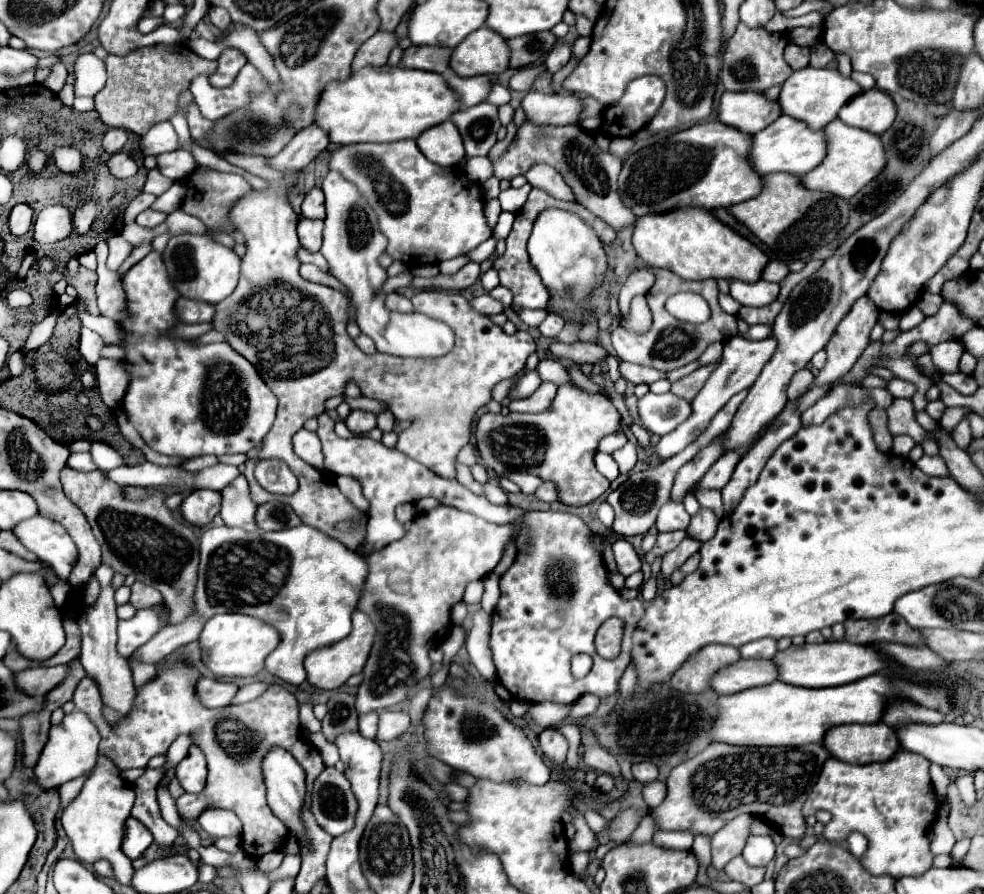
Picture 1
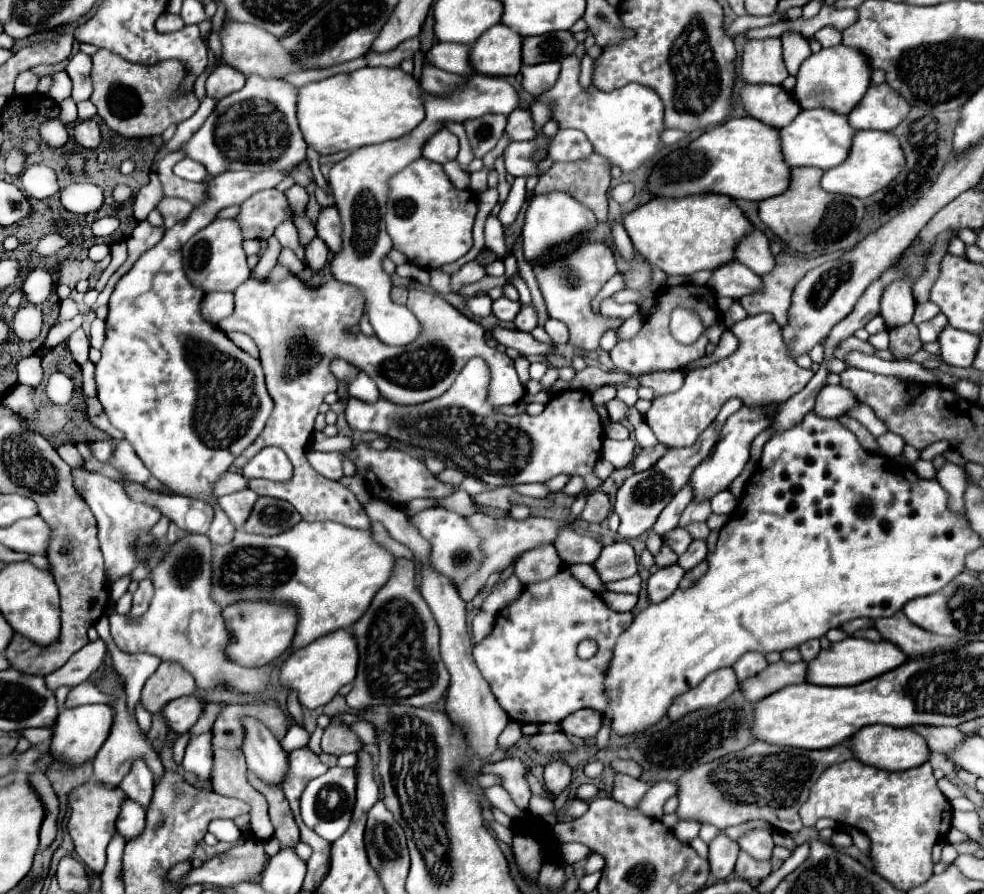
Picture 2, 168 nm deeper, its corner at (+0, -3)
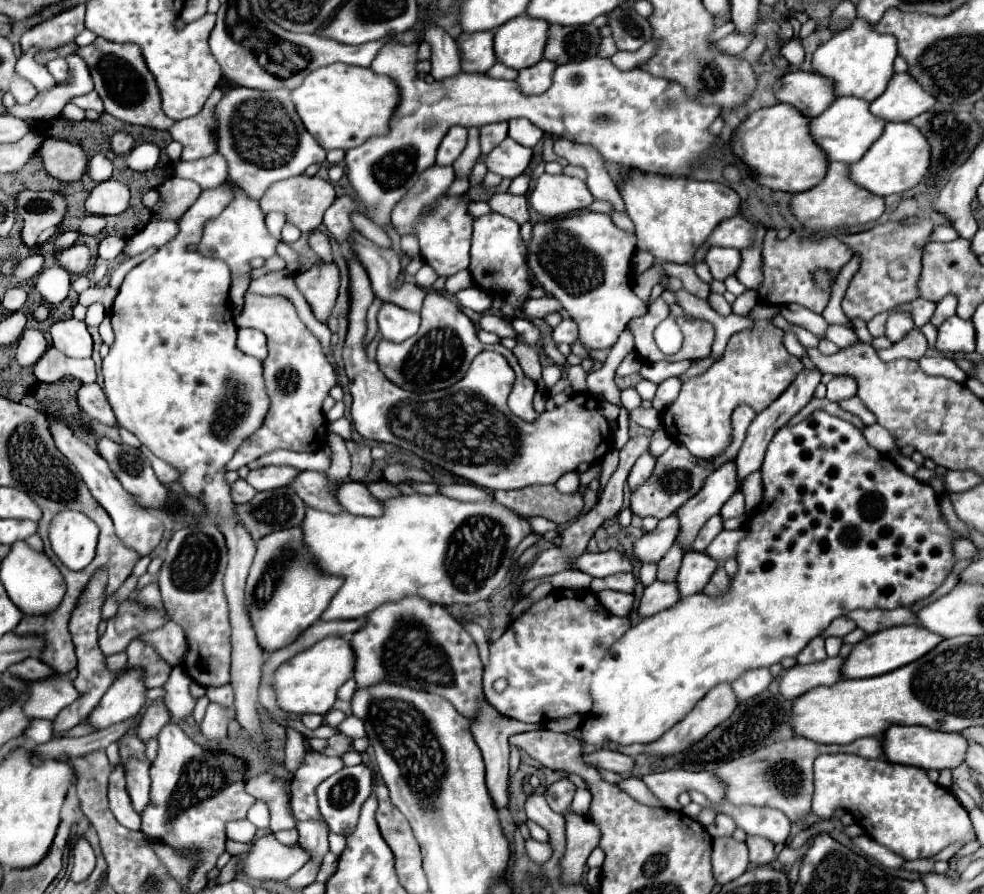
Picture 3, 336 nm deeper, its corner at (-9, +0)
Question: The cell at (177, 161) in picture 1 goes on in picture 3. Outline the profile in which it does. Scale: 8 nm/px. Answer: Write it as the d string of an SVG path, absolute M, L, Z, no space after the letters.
M211 154L209 158L193 160L193 162L177 162L173 168L175 176L197 182L203 190L215 188L227 180L227 166L221 154Z

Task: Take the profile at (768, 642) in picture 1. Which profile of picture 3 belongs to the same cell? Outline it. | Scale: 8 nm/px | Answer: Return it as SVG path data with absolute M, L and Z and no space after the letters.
M769 668L747 670L747 672L743 672L733 682L733 690L735 690L739 702L743 702L745 698L755 698L763 690L767 690L767 686L771 684L771 680L773 680L773 676L771 676L771 670Z

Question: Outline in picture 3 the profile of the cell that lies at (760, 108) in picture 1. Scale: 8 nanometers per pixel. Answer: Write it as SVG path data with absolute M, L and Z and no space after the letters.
M789 72L773 86L777 102L795 106L803 116L815 118L833 102L833 92L825 78L817 78L813 72Z

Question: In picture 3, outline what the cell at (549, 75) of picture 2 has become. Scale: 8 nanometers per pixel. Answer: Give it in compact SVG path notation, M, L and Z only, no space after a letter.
M539 60L535 66L519 70L517 82L525 94L543 94L553 82L555 68L557 68L555 62Z

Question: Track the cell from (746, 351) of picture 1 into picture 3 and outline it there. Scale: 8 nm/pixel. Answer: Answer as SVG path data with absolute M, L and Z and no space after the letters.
M645 450L637 458L637 462L635 462L635 466L631 468L631 474L629 474L629 488L631 490L635 490L641 482L645 482L649 478L649 474L655 468L655 462L657 462L657 458L651 454L651 450Z

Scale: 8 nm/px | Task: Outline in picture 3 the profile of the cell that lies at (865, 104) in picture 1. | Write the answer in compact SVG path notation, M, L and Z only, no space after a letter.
M895 74L887 90L871 102L871 112L885 122L909 122L935 104L931 94L925 94L909 74Z

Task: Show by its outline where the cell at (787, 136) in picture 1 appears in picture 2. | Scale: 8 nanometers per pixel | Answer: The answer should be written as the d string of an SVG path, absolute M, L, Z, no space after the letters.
M808 109L802 111L790 125L780 129L782 139L782 153L790 167L820 167L830 169L846 161L852 145L856 129L848 125L848 119L844 115L832 113L830 109Z

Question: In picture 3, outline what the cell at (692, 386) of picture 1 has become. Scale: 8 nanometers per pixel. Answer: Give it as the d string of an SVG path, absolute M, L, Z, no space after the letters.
M759 302L751 310L753 328L735 332L721 356L707 372L683 382L679 398L667 406L661 416L671 440L681 442L687 450L703 460L711 460L725 450L731 436L731 412L737 404L749 404L755 412L763 412L785 388L803 372L799 358L791 356L783 346L783 330L773 324L779 306Z

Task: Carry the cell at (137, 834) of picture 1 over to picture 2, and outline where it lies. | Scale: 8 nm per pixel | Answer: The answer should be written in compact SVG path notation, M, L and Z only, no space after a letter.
M126 799L116 821L116 829L126 837L126 841L138 837L144 831L144 807L132 799Z

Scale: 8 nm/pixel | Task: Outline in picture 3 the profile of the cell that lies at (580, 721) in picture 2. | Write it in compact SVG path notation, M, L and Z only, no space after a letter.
M729 682L717 684L713 690L709 690L709 692L695 704L695 708L693 708L681 722L677 722L671 730L667 730L657 742L647 744L647 746L641 746L641 744L619 746L619 744L615 744L615 742L609 742L607 748L619 750L619 752L623 752L623 754L627 754L627 756L637 756L637 754L641 754L641 752L649 752L649 754L675 754L675 752L685 750L689 744L697 742L697 738L703 738L709 730L713 730L713 726L719 726L721 722L725 722L725 718L729 718L729 714L735 710L735 706L737 706L737 696L735 696L735 692L733 692L733 686L731 686Z

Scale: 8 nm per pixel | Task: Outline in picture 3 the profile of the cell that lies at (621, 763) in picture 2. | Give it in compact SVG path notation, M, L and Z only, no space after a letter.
M597 750L593 754L587 754L585 760L597 768L605 768L617 774L627 774L633 770L635 760L631 756L625 756L621 752L613 752L613 750Z

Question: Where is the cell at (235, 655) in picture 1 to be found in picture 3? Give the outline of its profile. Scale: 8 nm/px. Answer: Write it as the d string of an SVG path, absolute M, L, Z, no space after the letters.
M297 528L269 534L269 538L257 542L255 562L245 586L245 606L257 642L265 652L273 652L295 642L305 628L319 620L321 612L327 608L329 600L343 582L337 576L323 576L317 572L317 568L303 554L301 538L301 528Z

